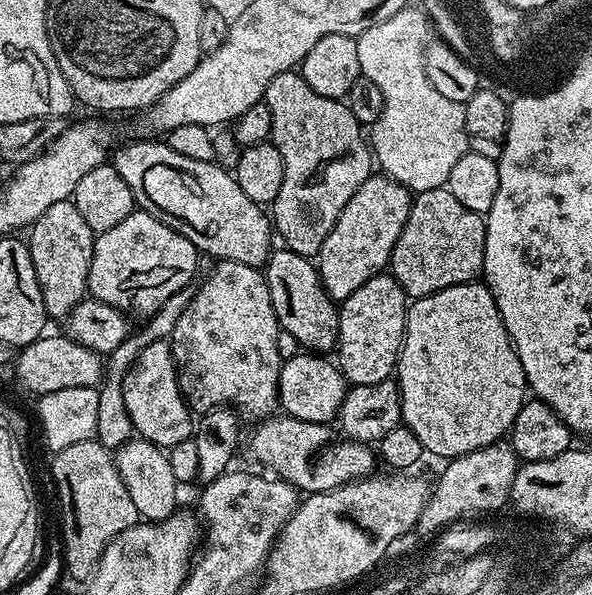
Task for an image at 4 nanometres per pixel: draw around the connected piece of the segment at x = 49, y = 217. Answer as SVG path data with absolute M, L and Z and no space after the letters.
M74 199L53 202L53 206L30 225L30 232L31 237L26 237L25 243L33 258L45 310L48 317L66 318L88 295L87 279L97 233L81 218Z

